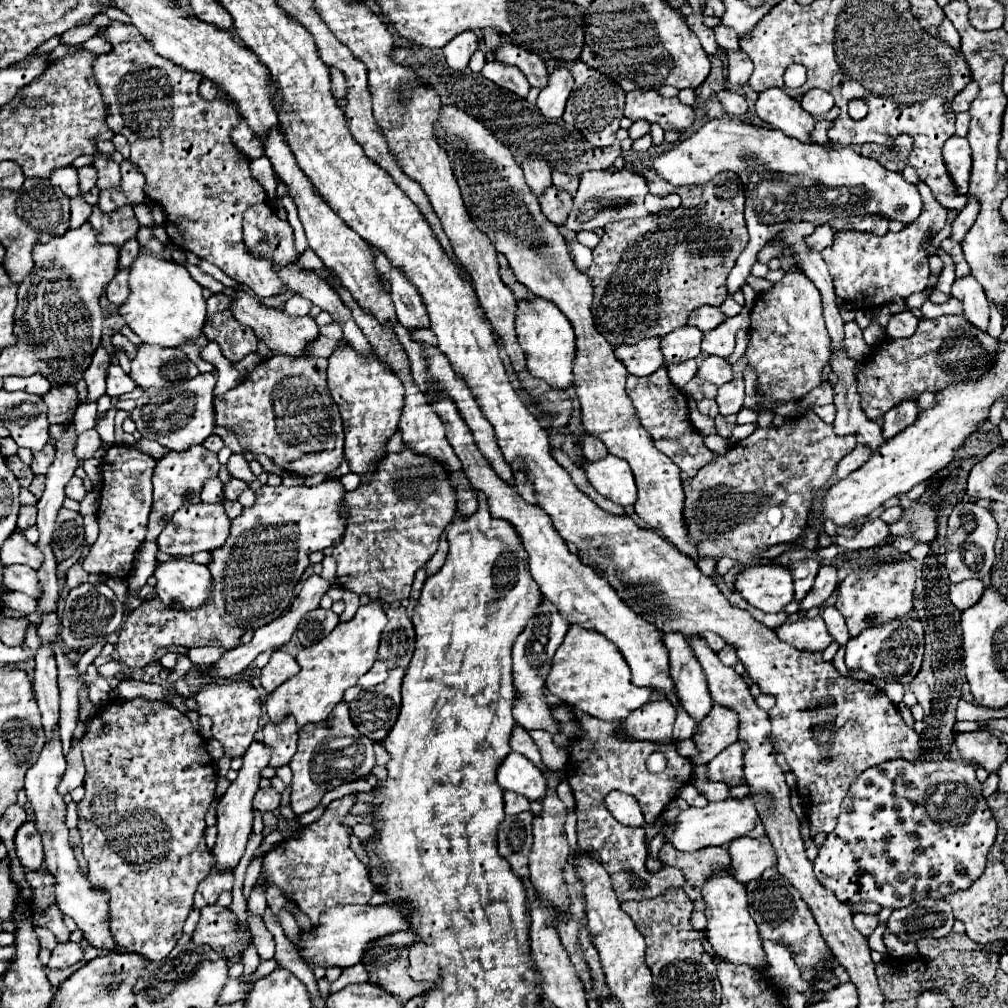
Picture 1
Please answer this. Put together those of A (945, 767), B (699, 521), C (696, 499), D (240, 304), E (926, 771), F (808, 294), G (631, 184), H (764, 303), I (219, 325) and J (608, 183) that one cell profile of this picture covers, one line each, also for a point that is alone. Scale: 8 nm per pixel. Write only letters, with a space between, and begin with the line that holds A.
A E
B C
D
F H
G J
I

